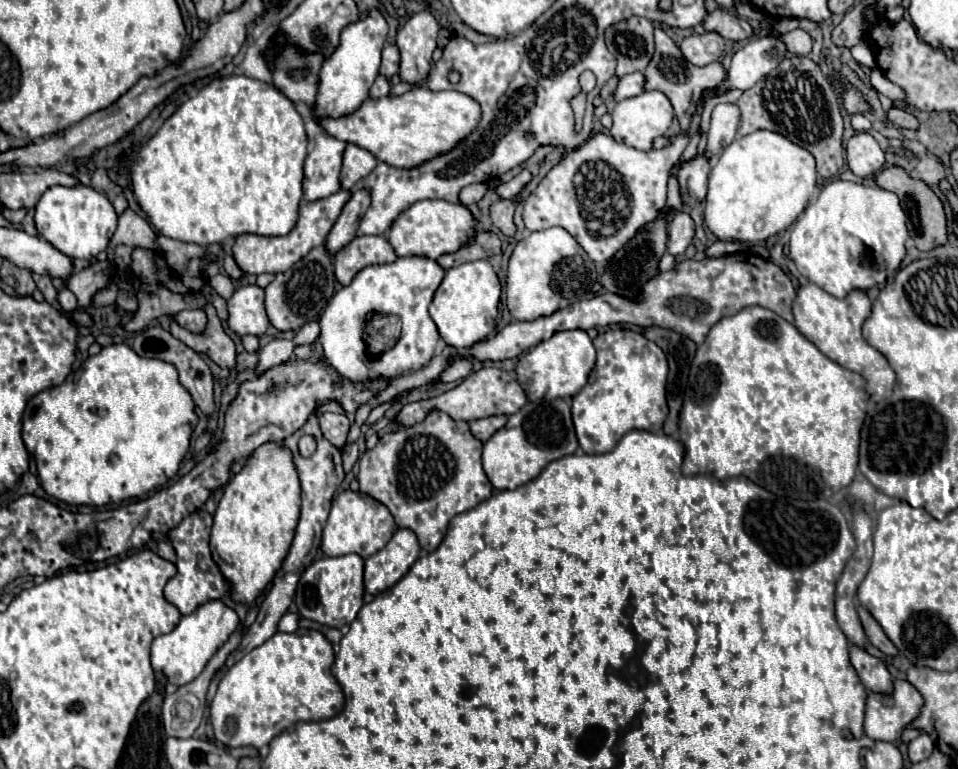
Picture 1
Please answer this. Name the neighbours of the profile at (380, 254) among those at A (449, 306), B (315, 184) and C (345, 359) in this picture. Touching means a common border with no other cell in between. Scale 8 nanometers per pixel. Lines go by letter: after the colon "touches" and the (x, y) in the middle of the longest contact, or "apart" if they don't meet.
A: apart
B: apart
C: touches (370, 265)

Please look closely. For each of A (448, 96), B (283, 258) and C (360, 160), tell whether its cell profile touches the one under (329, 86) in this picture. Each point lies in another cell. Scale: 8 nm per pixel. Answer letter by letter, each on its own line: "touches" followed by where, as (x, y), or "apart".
A: touches (345, 112)
B: apart
C: apart

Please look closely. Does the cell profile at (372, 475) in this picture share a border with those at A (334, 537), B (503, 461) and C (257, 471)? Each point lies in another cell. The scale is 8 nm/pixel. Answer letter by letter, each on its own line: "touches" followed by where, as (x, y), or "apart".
A: touches (383, 504)
B: touches (484, 470)
C: apart

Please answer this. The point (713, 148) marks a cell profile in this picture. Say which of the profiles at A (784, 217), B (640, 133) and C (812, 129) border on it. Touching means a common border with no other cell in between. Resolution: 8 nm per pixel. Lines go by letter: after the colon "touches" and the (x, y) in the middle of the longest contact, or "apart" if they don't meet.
A: touches (726, 146)
B: apart
C: touches (740, 117)

